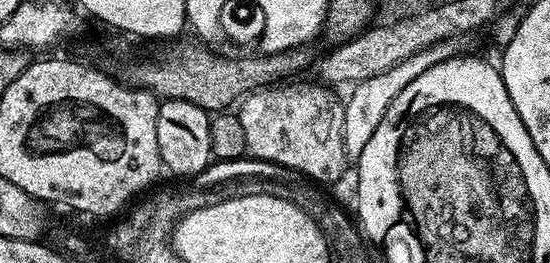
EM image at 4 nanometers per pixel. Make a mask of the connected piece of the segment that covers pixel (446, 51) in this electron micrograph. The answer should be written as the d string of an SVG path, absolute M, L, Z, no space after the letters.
M451 39L438 41L436 45L430 45L427 49L417 51L415 55L409 55L401 63L389 67L389 71L358 82L350 90L351 98L346 98L343 106L343 153L347 158L358 159L361 151L365 151L373 131L377 131L381 119L385 119L385 111L389 111L389 103L393 103L393 99L397 99L397 95L401 95L401 91L405 91L405 87L409 87L409 83L413 79L417 79L417 75L421 75L426 69L437 63L448 61L451 57L456 56L457 49L454 44L456 45L456 42Z

